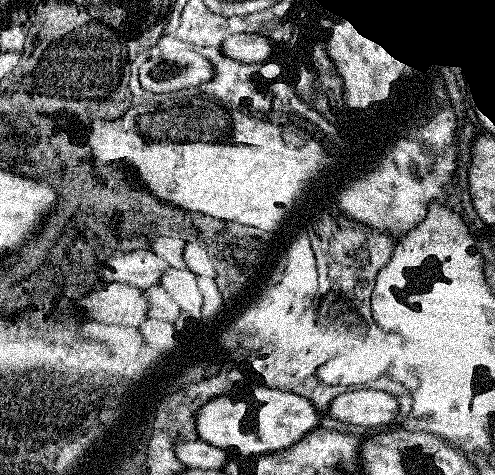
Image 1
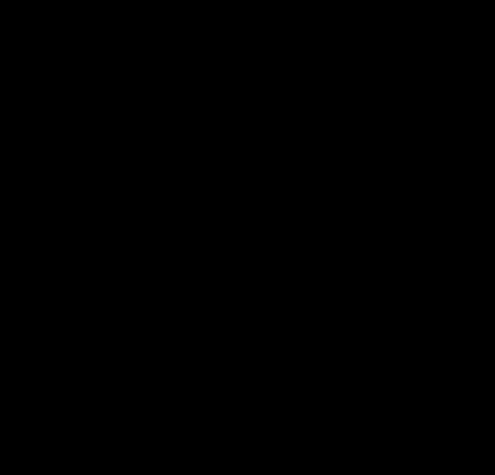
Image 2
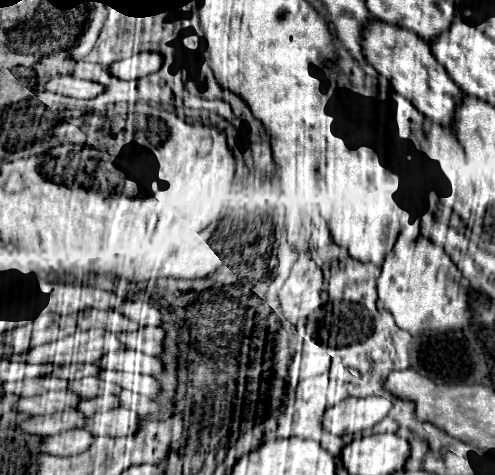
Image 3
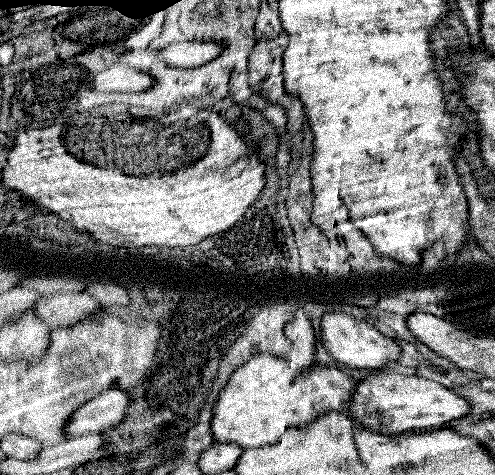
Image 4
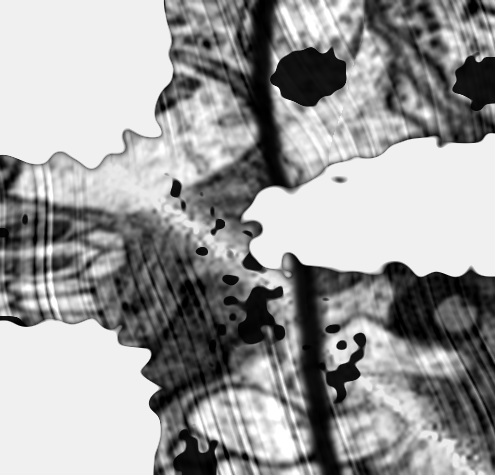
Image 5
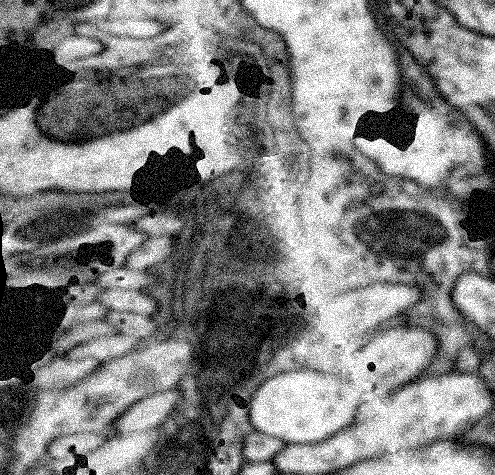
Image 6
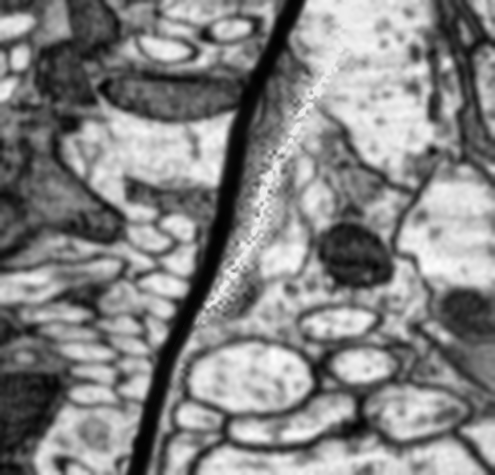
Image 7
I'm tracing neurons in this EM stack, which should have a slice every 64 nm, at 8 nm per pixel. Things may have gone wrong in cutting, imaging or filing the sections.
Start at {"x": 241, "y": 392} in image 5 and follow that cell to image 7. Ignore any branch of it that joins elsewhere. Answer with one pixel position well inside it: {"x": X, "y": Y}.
{"x": 254, "y": 377}

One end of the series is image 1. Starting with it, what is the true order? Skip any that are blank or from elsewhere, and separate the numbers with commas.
1, 7, 3, 4, 6, 5

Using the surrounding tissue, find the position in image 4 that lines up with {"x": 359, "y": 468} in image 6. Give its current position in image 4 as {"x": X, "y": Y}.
{"x": 310, "y": 420}

